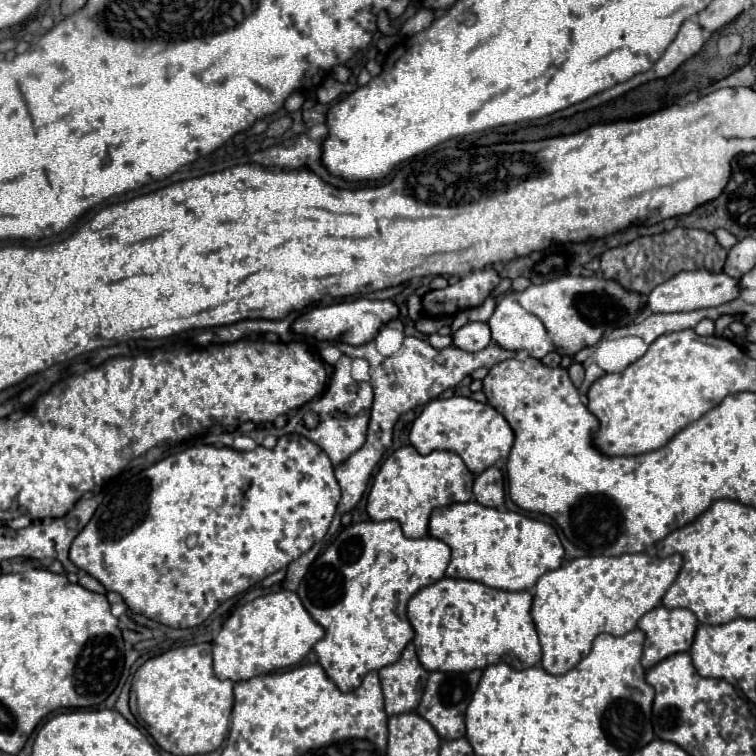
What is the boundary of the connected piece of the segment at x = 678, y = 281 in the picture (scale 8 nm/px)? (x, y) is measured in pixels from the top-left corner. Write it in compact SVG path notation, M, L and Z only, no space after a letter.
M707 269L683 271L669 281L657 285L647 297L647 309L651 313L675 313L675 311L695 311L705 307L717 307L741 297L739 279L727 277L727 273L707 273Z

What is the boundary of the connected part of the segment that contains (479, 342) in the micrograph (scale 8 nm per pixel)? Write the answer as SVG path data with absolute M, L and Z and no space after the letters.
M467 323L453 333L453 345L463 351L481 351L491 343L491 329L487 323Z

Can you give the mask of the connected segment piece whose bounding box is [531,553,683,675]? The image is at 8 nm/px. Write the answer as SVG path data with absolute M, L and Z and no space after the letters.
M645 553L621 557L579 557L555 571L547 571L535 585L531 617L537 627L543 659L541 665L551 675L573 669L589 651L599 633L625 635L635 629L641 615L661 605L661 597L681 569L681 555L665 559Z

